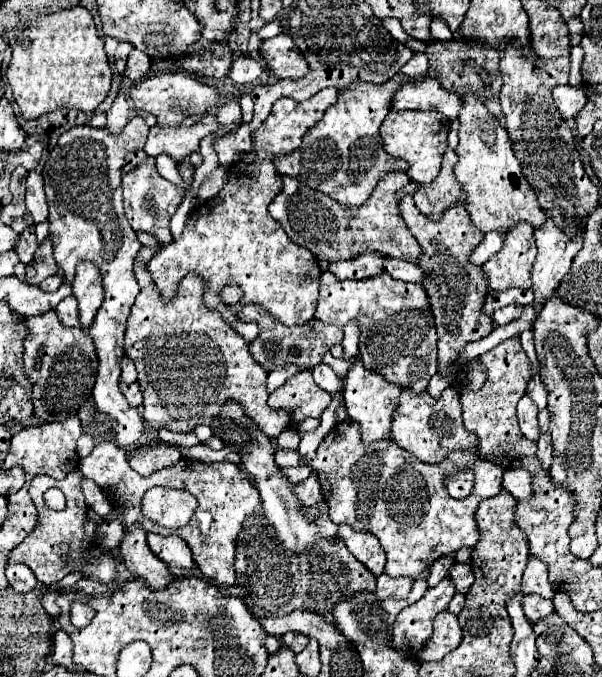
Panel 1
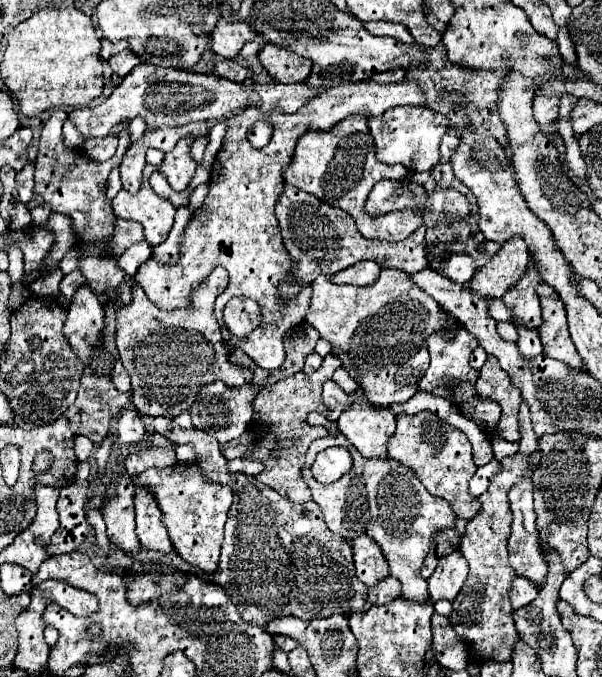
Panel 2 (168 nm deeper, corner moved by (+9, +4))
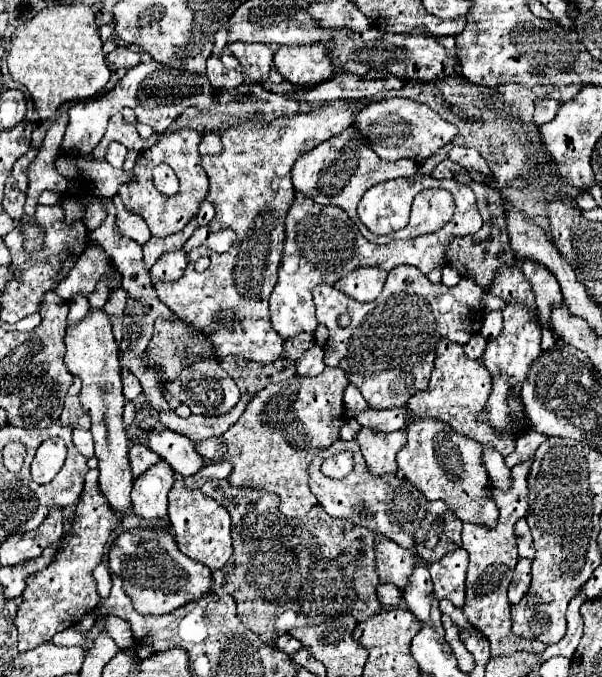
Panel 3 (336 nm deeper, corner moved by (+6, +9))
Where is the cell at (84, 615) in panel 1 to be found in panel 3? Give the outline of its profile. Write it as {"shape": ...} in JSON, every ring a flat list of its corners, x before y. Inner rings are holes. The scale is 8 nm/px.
{"shape":[[90,469,86,473,86,485,76,505,70,531,62,539,62,549,58,549,58,557,54,557,54,561,46,569,32,573,30,579,26,579,26,589,22,595,24,601,20,603,14,619,18,627,20,651,30,651,40,643,50,641,58,631,76,625,78,619,96,609,100,597,96,593,96,581,92,571,104,559,104,547,118,525,120,515,114,513,98,487,98,471]]}

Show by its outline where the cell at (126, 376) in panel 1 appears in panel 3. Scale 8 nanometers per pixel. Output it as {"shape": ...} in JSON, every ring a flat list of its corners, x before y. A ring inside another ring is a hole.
{"shape":[[122,369,122,383,124,383,124,395,126,395,126,399,136,399,142,393,140,381,128,369]]}

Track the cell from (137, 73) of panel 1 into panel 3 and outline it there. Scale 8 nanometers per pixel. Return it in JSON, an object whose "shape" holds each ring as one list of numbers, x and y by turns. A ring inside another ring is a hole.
{"shape":[[118,47,108,55,108,63,122,67,122,69,130,69,140,63,140,53,132,51,130,47]]}

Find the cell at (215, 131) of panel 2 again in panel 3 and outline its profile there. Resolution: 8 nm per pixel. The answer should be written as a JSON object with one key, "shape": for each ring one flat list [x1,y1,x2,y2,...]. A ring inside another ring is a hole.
{"shape":[[205,197,204,201,202,201,198,215,198,225,204,226,208,225,210,221,213,219,215,215,215,209,213,205,208,201,208,199]]}

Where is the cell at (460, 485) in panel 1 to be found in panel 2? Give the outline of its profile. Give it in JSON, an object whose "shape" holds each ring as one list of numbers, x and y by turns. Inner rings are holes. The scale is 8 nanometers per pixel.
{"shape":[[419,412,419,414,399,414,397,416,397,430,391,436,391,442,387,442,387,454,389,458,409,466,423,486,437,498,443,498,451,504,453,512,459,518,473,518,481,504,477,498,469,496,469,480,475,474,477,466,473,462,471,442,467,436,437,418,433,412]]}

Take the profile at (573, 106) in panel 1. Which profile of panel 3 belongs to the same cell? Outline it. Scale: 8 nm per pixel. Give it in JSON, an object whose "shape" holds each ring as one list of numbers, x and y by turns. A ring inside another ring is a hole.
{"shape":[[538,99,534,101,534,123,536,125,542,125,542,123,548,123,556,117,556,111,558,111,558,101,554,99]]}

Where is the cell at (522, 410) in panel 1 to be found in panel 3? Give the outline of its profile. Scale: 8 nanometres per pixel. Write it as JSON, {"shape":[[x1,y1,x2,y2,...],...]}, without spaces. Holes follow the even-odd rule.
{"shape":[[532,459,520,463,512,469,512,489,500,491,494,489,494,501,500,509,500,519,496,529,488,529,482,525,470,525,466,523,462,529,462,547,468,551,470,565,468,565,468,577,466,577,466,605,464,615,468,621,484,633,484,637,490,641,492,657,498,655,512,655,516,651,528,651,528,653,542,653,546,649,544,643,534,639,522,639,512,633,510,625,510,601,506,597,506,589,512,581,512,573,518,561,518,549,516,549,516,537,514,537,514,523,526,515,528,511,528,485,526,477,530,471]]}

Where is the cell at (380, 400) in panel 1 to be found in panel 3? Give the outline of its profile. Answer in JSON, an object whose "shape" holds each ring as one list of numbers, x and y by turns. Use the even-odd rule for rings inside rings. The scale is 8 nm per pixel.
{"shape":[[360,429,358,433,358,443,364,455,364,461,370,469,372,475,382,477,386,473,396,473,396,453,406,445,406,435,404,431,394,431,394,433,376,433,370,429]]}

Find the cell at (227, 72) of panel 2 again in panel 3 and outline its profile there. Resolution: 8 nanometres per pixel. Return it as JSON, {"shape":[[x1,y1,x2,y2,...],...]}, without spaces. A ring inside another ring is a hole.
{"shape":[[216,55,208,59,206,75,214,89,236,89,238,85,242,85,242,73,238,69,224,69,220,57]]}

